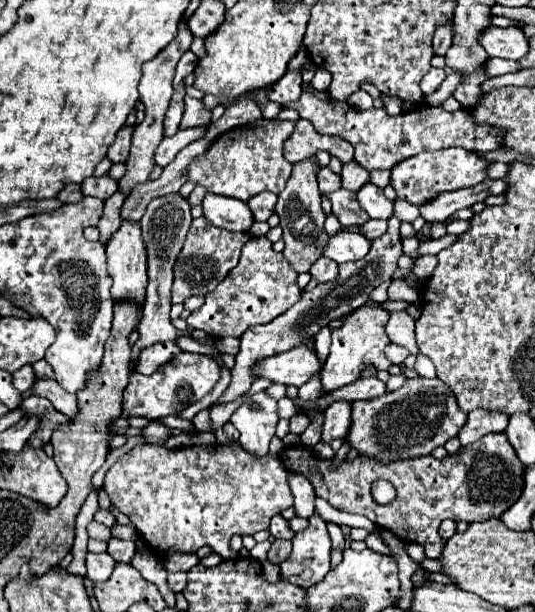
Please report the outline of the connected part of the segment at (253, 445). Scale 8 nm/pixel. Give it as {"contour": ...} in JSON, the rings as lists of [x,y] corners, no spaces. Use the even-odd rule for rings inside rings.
{"contour":[[[262,391],[242,403],[230,419],[240,431],[238,443],[246,449],[246,453],[254,455],[254,459],[268,455],[268,443],[274,437],[274,427],[278,423],[276,409],[276,401]]]}

